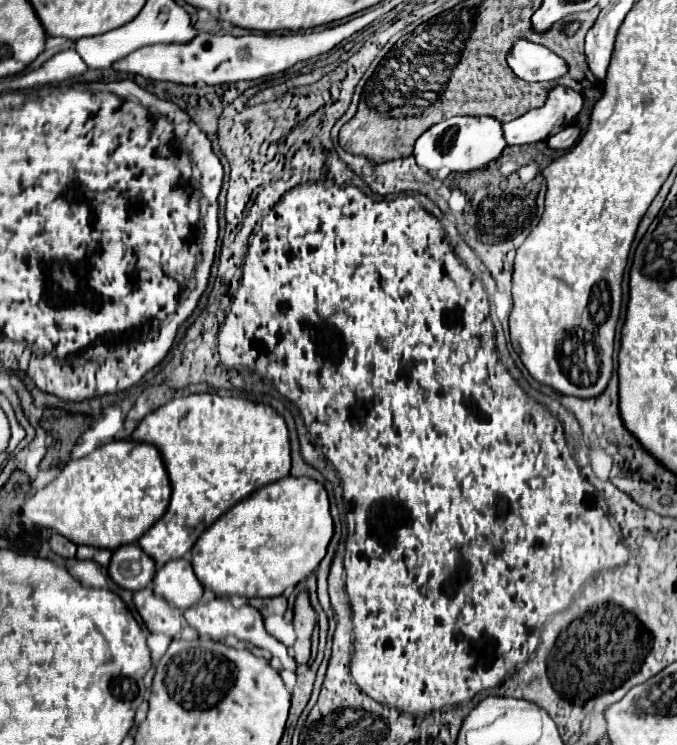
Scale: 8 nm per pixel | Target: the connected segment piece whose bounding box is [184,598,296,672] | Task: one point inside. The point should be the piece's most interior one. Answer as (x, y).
(218, 618)

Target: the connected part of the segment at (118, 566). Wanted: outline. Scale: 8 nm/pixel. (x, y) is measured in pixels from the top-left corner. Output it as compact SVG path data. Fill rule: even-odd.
M126 544L112 552L108 574L120 588L136 592L152 582L156 564L148 554L142 552L138 544Z

